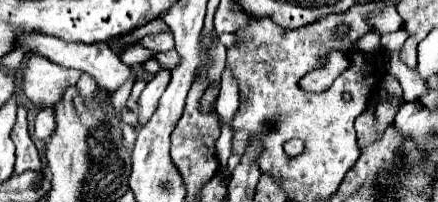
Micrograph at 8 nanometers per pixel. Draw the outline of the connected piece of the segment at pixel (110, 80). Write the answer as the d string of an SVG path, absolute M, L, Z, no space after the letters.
M23 34L19 38L21 46L31 46L37 54L43 54L45 58L49 58L55 64L67 66L67 68L75 68L81 72L91 74L99 86L107 88L109 92L115 92L121 84L125 84L129 78L135 78L135 72L131 70L131 66L125 66L119 56L109 48L107 42L93 42L93 44L83 44L83 42L63 42L59 38L53 36L45 36L45 34Z

